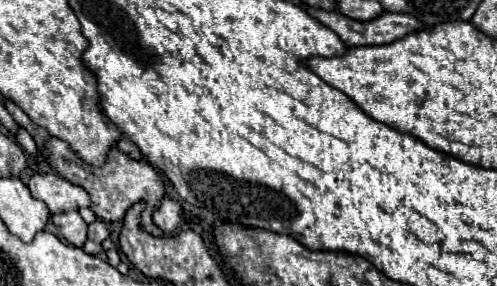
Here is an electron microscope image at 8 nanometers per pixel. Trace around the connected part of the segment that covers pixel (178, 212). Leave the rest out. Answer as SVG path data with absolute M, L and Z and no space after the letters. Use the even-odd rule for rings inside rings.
M162 199L160 205L158 205L158 209L156 209L154 215L152 215L154 225L158 225L158 227L164 229L164 231L174 231L174 229L178 229L178 225L180 225L184 219L186 219L186 217L184 217L184 213L182 213L182 207L180 207L176 201L172 201L172 199Z

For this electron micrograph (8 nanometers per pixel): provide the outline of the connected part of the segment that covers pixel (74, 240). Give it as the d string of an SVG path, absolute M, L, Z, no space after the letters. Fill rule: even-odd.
M68 211L68 213L58 213L52 215L52 223L56 225L60 237L64 237L68 243L82 247L86 237L86 229L88 225L84 223L84 219L78 215L78 211Z

